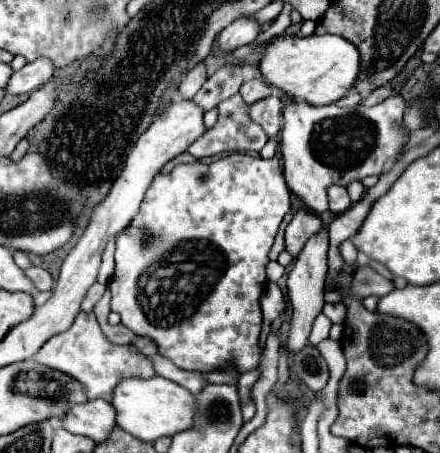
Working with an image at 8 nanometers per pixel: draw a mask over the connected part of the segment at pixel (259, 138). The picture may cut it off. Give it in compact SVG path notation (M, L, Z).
M233 95L225 101L221 101L217 105L219 111L219 119L215 123L213 129L209 129L207 133L203 133L191 147L189 153L193 157L211 157L211 155L219 155L219 153L229 153L229 151L261 151L263 145L267 143L267 133L263 133L263 129L259 129L259 125L255 121L251 121L249 117L249 105L243 101L243 97Z

